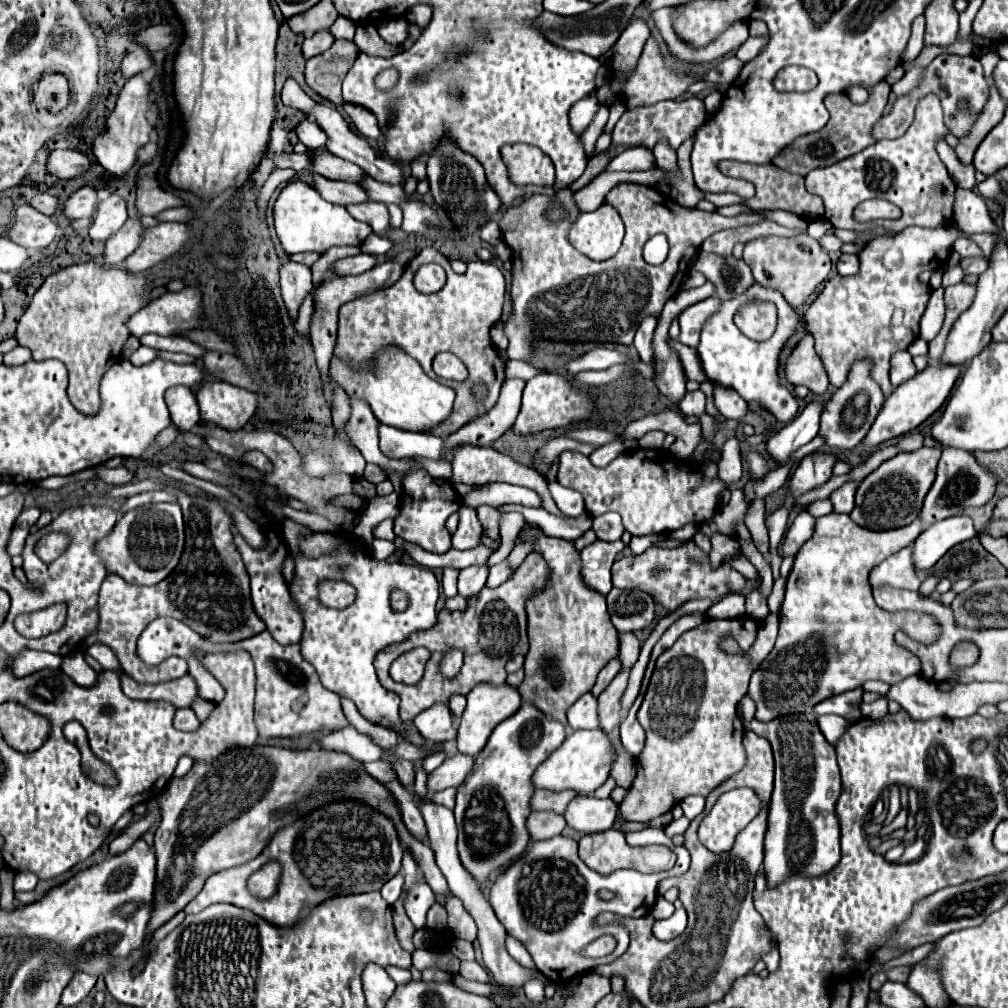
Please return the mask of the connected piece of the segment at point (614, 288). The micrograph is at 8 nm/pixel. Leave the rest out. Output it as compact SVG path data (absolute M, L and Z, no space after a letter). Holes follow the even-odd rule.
M618 183L616 187L610 189L610 193L604 197L604 203L612 205L624 225L626 225L626 237L620 247L620 251L608 259L608 261L596 262L578 252L568 240L568 232L580 214L580 210L573 200L574 192L568 188L558 191L556 197L546 195L533 195L518 207L510 207L504 211L500 219L500 231L504 243L512 249L512 313L508 323L504 325L504 331L510 339L510 345L506 349L508 359L518 359L518 361L530 361L532 357L532 345L536 341L564 341L564 343L620 343L620 345L632 345L634 341L634 329L640 325L640 321L646 315L660 317L664 303L676 295L682 287L684 275L688 273L688 261L692 259L694 253L698 253L702 241L710 237L716 231L724 229L734 229L740 225L752 225L760 221L762 217L758 215L736 215L736 217L724 217L720 213L708 213L708 211L698 211L698 209L688 209L678 205L674 199L668 195L648 187L648 185L638 185L638 183ZM558 202L566 211L568 217L559 223L550 223L544 219L546 209L552 203ZM656 233L662 233L668 237L670 253L662 265L648 265L642 257L644 243L654 237Z

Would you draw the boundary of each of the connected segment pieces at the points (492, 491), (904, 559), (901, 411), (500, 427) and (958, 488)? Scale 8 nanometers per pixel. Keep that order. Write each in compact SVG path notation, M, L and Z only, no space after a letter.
M488 483L480 489L474 489L462 497L462 503L466 507L478 507L478 505L506 505L506 503L522 503L528 507L540 507L542 499L536 491L510 485L510 483Z
M910 547L898 551L896 555L884 559L880 565L876 565L870 571L870 585L872 587L896 587L896 589L908 589L908 591L918 591L920 579L916 575L916 569L912 567L910 559Z
M928 365L924 371L920 371L916 377L904 381L902 385L898 385L894 389L894 393L886 399L884 407L880 409L872 429L868 431L866 439L864 439L864 445L866 447L876 447L888 439L894 439L894 437L900 437L912 429L916 429L922 421L926 421L944 401L946 397L950 395L958 375L960 375L962 367L958 365Z
M512 377L506 379L500 391L500 399L492 411L484 417L478 417L464 425L460 431L452 433L444 439L442 447L442 461L452 463L454 449L460 445L478 445L478 447L492 447L494 441L506 433L520 413L520 397L524 389L524 379Z
M944 449L942 459L938 463L936 481L924 499L918 519L926 525L932 525L934 521L960 515L966 507L984 505L994 495L994 485L996 485L996 477L990 471L984 471L984 467L978 465L974 455L968 455L966 451L960 451L960 449Z

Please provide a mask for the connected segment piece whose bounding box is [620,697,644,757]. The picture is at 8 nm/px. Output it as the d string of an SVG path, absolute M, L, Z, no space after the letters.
M642 697L636 699L636 703L630 707L626 719L620 723L620 737L622 737L622 745L634 755L638 757L642 747L644 747L644 729L640 727L640 723L636 721L636 713L638 713L638 707L640 707L640 701Z

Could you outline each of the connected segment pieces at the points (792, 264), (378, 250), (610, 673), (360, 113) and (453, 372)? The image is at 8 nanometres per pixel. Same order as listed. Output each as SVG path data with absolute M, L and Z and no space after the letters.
M808 233L790 237L790 239L788 237L774 237L774 235L752 239L746 243L742 259L750 265L758 285L780 291L792 307L808 305L814 297L816 285L820 285L828 279L828 273L832 267L828 253Z
M370 234L361 245L363 253L372 255L386 255L393 246L393 242L385 237Z
M612 659L600 673L598 673L598 679L596 679L596 683L594 683L594 687L592 687L592 695L600 695L608 685L610 685L610 681L618 675L618 671L620 671L620 663L618 663L618 659Z
M344 103L344 111L352 119L352 123L356 125L360 135L364 135L366 139L378 139L380 137L380 129L378 129L376 117L368 109L352 105L352 103Z
M440 353L434 357L434 373L438 377L456 379L456 381L464 381L468 377L466 367L452 353Z

